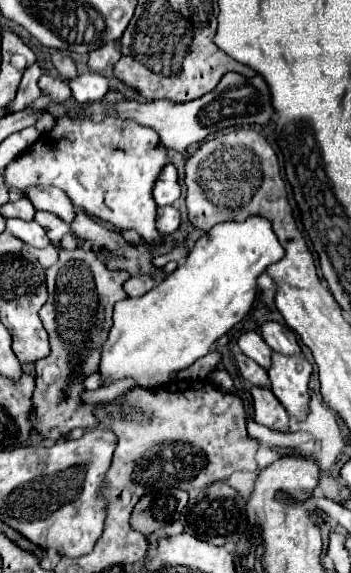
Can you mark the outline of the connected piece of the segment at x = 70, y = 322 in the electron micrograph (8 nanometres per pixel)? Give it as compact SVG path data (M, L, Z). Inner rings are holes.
M60 251L56 265L46 269L48 299L40 309L40 319L50 337L50 355L36 361L36 389L34 389L34 409L30 421L38 433L46 439L66 437L74 427L96 427L100 425L96 409L106 403L88 405L82 401L84 379L98 371L100 351L108 337L112 325L112 307L116 301L126 299L124 283L128 281L126 271L110 271L92 251Z

